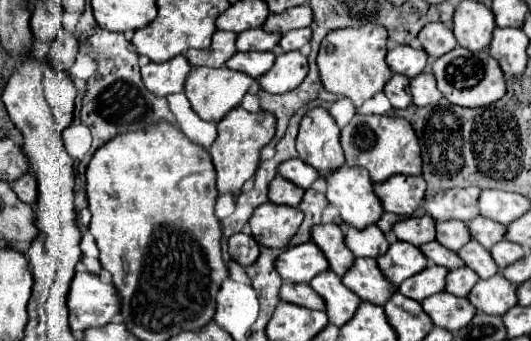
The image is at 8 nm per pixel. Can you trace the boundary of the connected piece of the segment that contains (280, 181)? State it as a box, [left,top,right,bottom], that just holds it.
[268,175,304,207]

